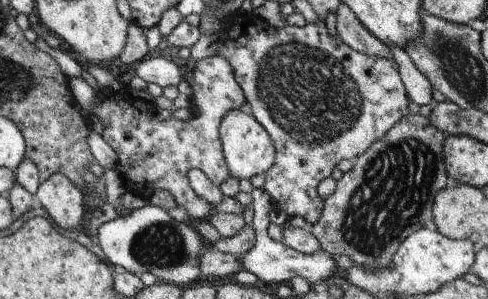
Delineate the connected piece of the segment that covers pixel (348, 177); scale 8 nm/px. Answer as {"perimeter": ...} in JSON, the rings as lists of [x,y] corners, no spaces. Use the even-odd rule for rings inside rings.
{"perimeter":[[[405,115],[383,138],[375,141],[373,145],[367,149],[364,153],[361,153],[353,165],[353,169],[343,173],[343,177],[336,182],[336,191],[324,200],[323,211],[321,211],[321,219],[310,227],[311,233],[317,241],[323,251],[332,257],[335,255],[348,256],[355,265],[363,267],[363,269],[375,269],[375,271],[381,271],[381,269],[387,269],[391,265],[391,261],[395,255],[395,251],[399,249],[399,245],[409,237],[409,235],[416,233],[419,229],[426,227],[425,224],[429,221],[433,221],[433,205],[435,197],[439,191],[445,189],[450,185],[450,180],[446,173],[444,157],[443,157],[443,145],[447,137],[447,134],[439,129],[435,129],[431,125],[428,117],[422,117],[421,115]]]}

